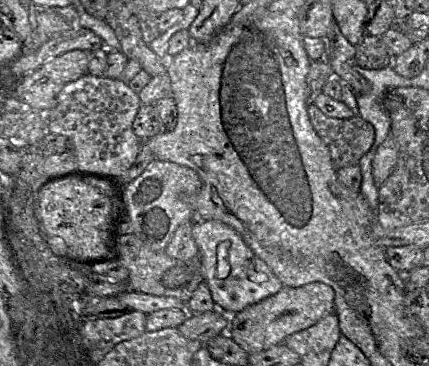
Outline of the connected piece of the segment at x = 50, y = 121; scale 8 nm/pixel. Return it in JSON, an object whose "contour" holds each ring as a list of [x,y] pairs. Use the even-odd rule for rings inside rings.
{"contour":[[[87,73],[63,87],[56,107],[46,112],[47,131],[69,139],[77,168],[122,176],[134,163],[143,143],[132,127],[141,105],[138,94],[122,80]]]}

